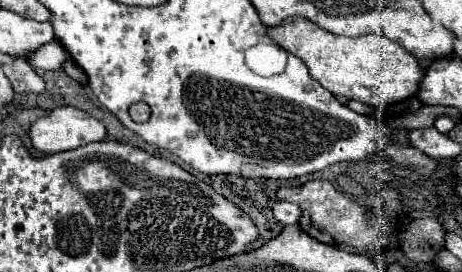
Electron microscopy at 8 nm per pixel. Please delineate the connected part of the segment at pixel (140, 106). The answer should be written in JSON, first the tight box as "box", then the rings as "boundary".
{"box":[129,103,149,121],"boundary":[[[135,103],[135,105],[131,105],[129,115],[131,115],[133,121],[147,121],[147,117],[149,117],[149,107],[147,107],[145,103]]]}

